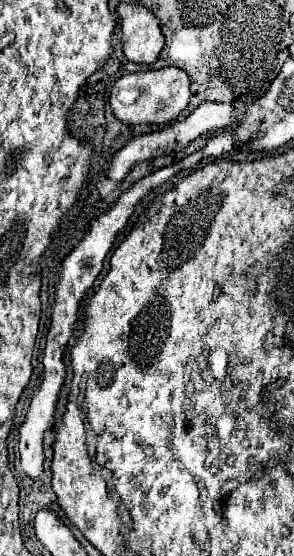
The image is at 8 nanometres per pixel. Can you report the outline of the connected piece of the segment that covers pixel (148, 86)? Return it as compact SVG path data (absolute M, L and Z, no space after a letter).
M170 65L162 69L148 69L148 71L136 71L122 75L112 91L110 91L110 105L114 109L114 115L126 123L126 125L166 125L178 119L182 109L188 105L190 99L190 81L186 71Z

